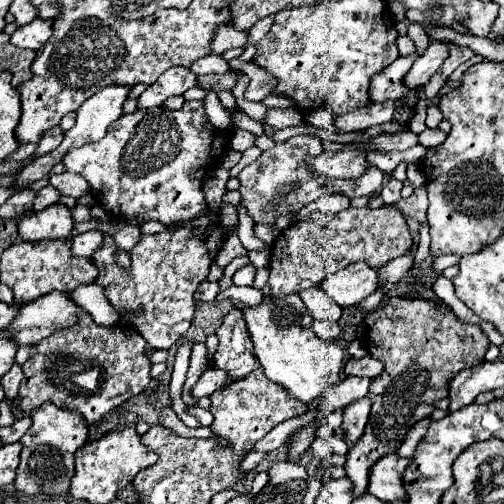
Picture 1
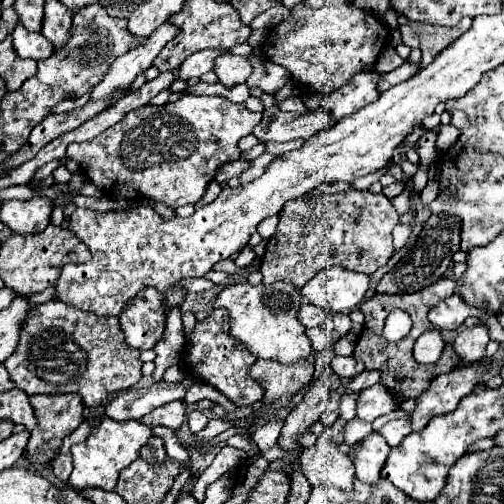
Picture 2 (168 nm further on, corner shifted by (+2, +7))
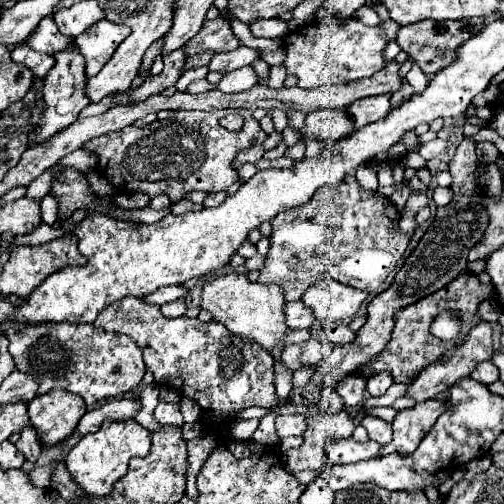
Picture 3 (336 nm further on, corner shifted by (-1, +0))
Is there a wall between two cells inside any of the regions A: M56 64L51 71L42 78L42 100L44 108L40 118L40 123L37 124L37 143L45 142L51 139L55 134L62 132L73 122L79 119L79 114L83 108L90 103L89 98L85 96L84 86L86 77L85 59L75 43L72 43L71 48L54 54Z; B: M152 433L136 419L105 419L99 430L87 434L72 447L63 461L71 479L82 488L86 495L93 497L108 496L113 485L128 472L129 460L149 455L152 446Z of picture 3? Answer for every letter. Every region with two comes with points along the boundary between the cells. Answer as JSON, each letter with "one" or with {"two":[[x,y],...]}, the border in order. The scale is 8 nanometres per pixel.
{"A":"one","B":"one"}

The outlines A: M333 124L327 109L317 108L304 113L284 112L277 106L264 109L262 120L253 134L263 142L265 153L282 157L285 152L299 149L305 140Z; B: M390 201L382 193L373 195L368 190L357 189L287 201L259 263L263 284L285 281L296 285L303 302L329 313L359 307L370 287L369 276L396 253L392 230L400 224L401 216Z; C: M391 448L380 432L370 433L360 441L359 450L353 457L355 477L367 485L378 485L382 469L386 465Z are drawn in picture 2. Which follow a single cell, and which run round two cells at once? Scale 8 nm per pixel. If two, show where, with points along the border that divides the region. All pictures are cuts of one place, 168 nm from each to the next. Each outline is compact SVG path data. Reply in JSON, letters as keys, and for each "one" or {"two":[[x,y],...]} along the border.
{"A":{"two":[[305,139],[298,137],[286,141],[263,142]]},"B":{"two":[[368,276],[364,272],[345,268],[340,264],[332,264],[322,268],[300,288]]},"C":"one"}

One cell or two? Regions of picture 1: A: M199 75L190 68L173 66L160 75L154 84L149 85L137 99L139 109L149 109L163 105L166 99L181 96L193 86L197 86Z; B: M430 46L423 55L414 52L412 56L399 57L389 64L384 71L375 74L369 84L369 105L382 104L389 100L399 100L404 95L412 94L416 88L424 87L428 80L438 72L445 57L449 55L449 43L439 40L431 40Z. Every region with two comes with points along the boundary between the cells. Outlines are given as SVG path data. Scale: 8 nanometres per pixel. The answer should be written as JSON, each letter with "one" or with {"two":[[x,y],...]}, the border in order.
{"A":"one","B":{"two":[[419,55],[400,79],[400,82],[410,93]]}}

